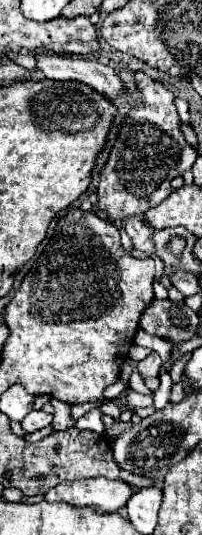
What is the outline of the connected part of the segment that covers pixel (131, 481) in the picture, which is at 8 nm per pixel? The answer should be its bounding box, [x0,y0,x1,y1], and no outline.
[119,469,153,492]

